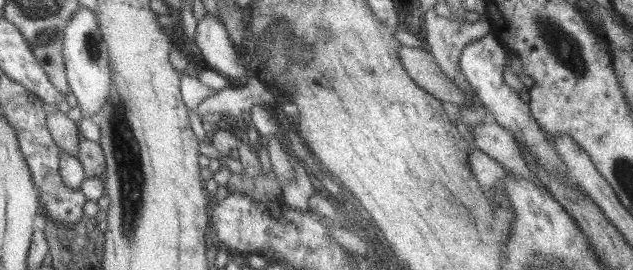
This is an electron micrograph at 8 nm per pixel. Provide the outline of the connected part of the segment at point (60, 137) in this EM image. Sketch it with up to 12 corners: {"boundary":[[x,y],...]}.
{"boundary":[[47,112],[59,152],[77,157],[82,140],[78,122],[66,113]]}

